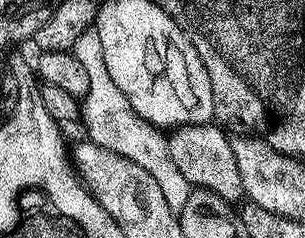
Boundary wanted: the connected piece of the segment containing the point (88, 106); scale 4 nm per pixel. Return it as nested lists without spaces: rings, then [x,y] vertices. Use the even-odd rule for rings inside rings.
[[[94,29],[78,37],[71,52],[74,57],[78,57],[78,61],[82,61],[82,69],[86,69],[86,78],[90,81],[80,105],[80,119],[84,123],[85,133],[88,134],[85,135],[87,142],[108,149],[110,153],[132,161],[134,165],[140,165],[146,173],[150,173],[150,177],[154,177],[154,181],[158,181],[158,186],[166,197],[166,205],[179,213],[186,205],[186,197],[190,197],[194,188],[186,181],[186,177],[182,177],[178,165],[174,165],[174,157],[170,157],[168,135],[138,113],[134,113],[130,101],[126,101],[126,93],[122,93],[118,85],[114,85],[114,80],[106,69],[106,57],[102,57],[102,41],[98,41],[98,33]]]

